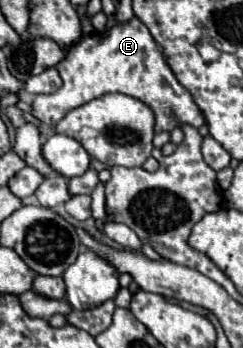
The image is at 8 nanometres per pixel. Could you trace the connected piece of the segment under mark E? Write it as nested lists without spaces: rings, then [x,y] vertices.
[[[137,17],[125,25],[115,25],[107,33],[83,37],[67,49],[67,57],[61,65],[57,65],[57,71],[63,79],[61,89],[49,95],[37,95],[33,101],[33,115],[53,127],[69,111],[107,93],[123,93],[151,107],[155,113],[155,133],[171,131],[179,125],[179,121],[193,127],[201,127],[205,123],[205,117],[195,105],[191,93],[175,79],[149,29],[141,25]]]

